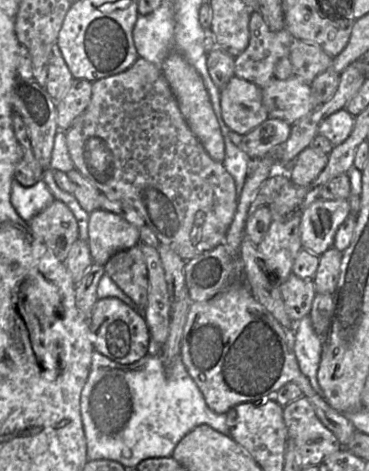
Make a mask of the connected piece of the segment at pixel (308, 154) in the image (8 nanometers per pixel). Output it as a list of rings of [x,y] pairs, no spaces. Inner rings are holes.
[[[312,147],[304,149],[295,159],[289,178],[297,186],[307,186],[312,183],[326,167],[329,160],[325,154]]]

